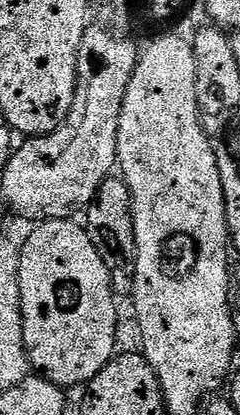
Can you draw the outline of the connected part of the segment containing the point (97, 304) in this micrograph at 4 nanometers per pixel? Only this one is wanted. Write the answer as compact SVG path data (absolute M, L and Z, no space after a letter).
M52 218L42 220L37 223L38 226L26 238L26 243L21 243L18 256L18 287L22 297L22 331L24 332L24 344L26 345L26 354L30 358L30 365L41 377L47 378L49 382L55 382L57 386L71 388L88 384L94 377L105 368L110 359L115 357L116 349L114 345L118 342L118 302L114 292L114 280L98 251L98 242L92 237L91 231L85 225L77 226L77 221L69 218Z

